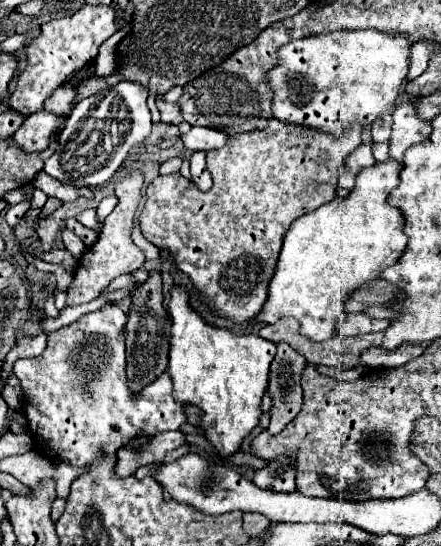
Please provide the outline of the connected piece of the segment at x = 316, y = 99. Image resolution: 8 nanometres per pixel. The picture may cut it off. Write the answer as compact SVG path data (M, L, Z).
M335 30L329 34L315 34L291 40L277 50L279 64L267 72L267 82L273 92L271 110L279 120L291 124L309 124L321 128L323 132L345 134L351 122L361 122L363 126L373 124L383 112L393 112L399 88L409 72L409 56L413 42L405 34L389 34L381 30Z

